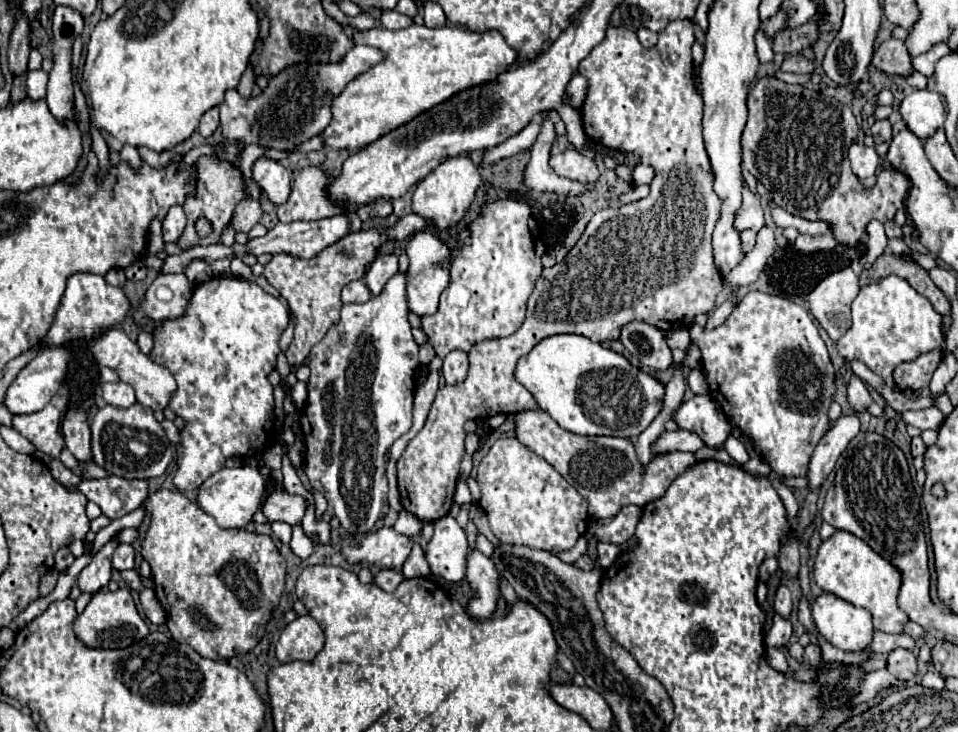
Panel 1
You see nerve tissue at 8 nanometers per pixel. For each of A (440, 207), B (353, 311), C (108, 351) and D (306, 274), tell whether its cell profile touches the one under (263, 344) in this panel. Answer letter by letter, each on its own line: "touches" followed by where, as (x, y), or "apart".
A: apart
B: apart
C: touches (171, 375)
D: touches (286, 305)

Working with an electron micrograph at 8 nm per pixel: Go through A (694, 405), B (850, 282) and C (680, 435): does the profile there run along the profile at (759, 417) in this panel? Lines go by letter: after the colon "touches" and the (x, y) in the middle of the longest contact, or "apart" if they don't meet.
A: touches (720, 409)
B: touches (811, 314)
C: apart

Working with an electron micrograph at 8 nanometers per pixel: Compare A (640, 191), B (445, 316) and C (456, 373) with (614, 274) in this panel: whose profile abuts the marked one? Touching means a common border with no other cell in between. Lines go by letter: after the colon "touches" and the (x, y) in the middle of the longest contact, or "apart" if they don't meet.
A: touches (638, 199)
B: touches (521, 322)
C: touches (466, 373)

